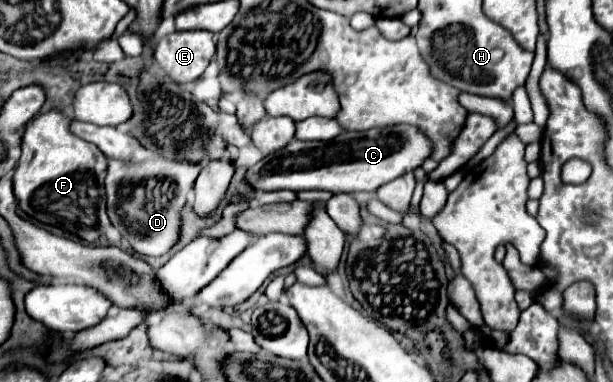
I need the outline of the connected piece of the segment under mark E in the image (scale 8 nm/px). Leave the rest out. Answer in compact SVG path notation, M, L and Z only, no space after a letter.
M206 30L168 34L158 40L154 60L174 82L192 82L202 76L216 52L212 36Z

